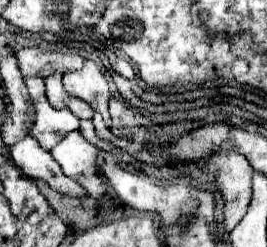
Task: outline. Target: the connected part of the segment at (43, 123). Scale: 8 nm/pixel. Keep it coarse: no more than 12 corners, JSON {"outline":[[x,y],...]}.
{"outline":[[24,77],[36,119],[30,135],[52,149],[80,119],[50,107],[42,77]]}

